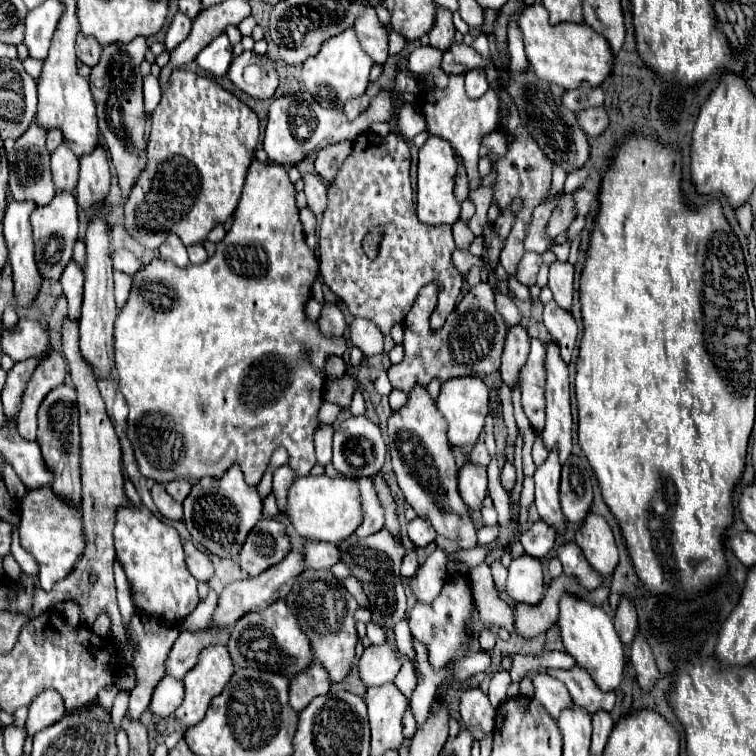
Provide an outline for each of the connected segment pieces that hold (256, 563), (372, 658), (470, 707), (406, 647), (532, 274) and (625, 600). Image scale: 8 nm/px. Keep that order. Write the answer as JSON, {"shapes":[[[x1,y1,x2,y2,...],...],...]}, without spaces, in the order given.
{"shapes":[[[260,519,240,549,238,565,248,575,260,575,260,571,280,563,288,551,290,539,286,527,274,519]],[[382,643,378,647,370,645,368,649,364,649,358,661,358,679,362,681,364,687,374,687,394,681,398,669,400,661,396,659,396,655,392,655,388,643]],[[478,687,464,689,460,699,460,715,464,729,468,729,474,739,484,739,492,735,496,711]],[[404,617,404,619,394,627,394,631,396,631,396,643,398,643,400,651,404,651,404,653,410,657,410,661,412,661,412,637,410,637,410,631,408,631,408,619]],[[524,253,524,257,518,263,518,269,516,269,516,279,522,285,532,287,536,283,538,269,540,269,540,255,538,253]],[[622,595,616,615,614,615,614,625,616,625,616,631,624,645,632,643,634,633,636,633,636,623,638,623,638,619,636,619,636,609,634,609,632,599,628,595]]]}

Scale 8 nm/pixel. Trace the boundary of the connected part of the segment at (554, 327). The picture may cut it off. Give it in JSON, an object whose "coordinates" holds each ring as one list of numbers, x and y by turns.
{"coordinates":[[548,301,544,305,544,323,548,327,550,337,560,345,562,359,566,363,570,363,572,349,574,349,576,335,578,335,578,327,576,327,574,317,566,309,562,309,556,301]]}

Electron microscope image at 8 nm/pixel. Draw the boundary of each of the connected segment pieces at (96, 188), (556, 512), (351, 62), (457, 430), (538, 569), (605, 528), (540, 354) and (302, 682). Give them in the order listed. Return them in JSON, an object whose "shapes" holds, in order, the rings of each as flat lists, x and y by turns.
{"shapes":[[[96,145,96,149,80,157,80,175,76,185,76,199,80,207,94,207,102,203,110,187,110,169,106,159,106,149]],[[550,451,548,459,536,469,534,473,536,481,536,509,540,517,546,523,552,523,556,531,562,535,566,529,566,519,560,511,560,501,558,501,558,485,560,485,560,461,558,461,558,451]],[[346,29,340,35,324,41,320,51,304,61,302,83,304,83,306,91,324,109,342,109,348,99,354,99,354,97,358,99,358,97,364,95,366,85,370,81,368,77,370,77,372,65,374,65,374,61,370,59,368,53,362,51,362,47,356,39,356,33,352,29]],[[456,377,456,379,448,379,442,383,440,395,436,399,436,407,448,423,448,443,452,447,474,445,478,441,478,435,484,427,488,397,490,397,488,385,480,377]],[[520,555,512,559,508,567,506,593,520,603,540,603,544,595,544,573,540,561,530,555]],[[590,513,576,531,576,543,584,551,586,561,600,575,610,575,618,565,618,549,614,533,604,517]],[[530,339,530,355,520,373,522,407,536,433,544,429,544,345,538,339]],[[312,661,302,673,290,679,290,705,296,711,302,711,316,695,330,691,330,679,324,667,318,661]]]}

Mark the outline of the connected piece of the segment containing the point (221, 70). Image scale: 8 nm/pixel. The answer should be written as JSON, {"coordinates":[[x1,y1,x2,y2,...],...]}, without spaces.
{"coordinates":[[226,33,218,35,216,39,212,39,196,57,196,65,214,75,214,77,222,77,228,71,228,65,232,61,232,45,228,49,228,37]]}

